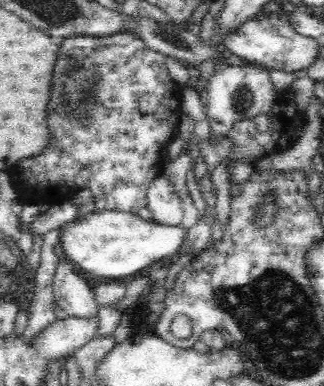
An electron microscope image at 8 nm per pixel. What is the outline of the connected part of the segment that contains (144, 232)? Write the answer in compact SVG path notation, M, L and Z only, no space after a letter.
M93 211L65 225L61 245L65 257L91 275L105 279L132 279L167 257L176 258L182 251L187 233L188 229L183 229L181 224L160 225L132 213Z

